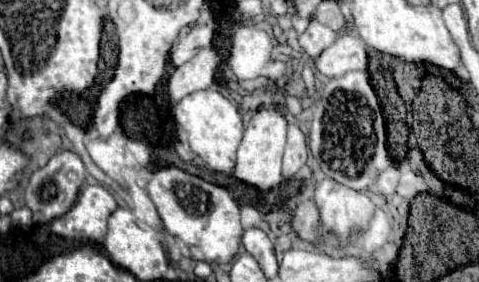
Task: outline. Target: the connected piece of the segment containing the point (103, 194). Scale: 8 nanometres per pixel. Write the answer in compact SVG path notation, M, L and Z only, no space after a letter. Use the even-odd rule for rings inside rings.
M85 185L69 213L51 221L51 231L67 239L101 243L107 231L107 217L117 209L117 201L103 185Z

